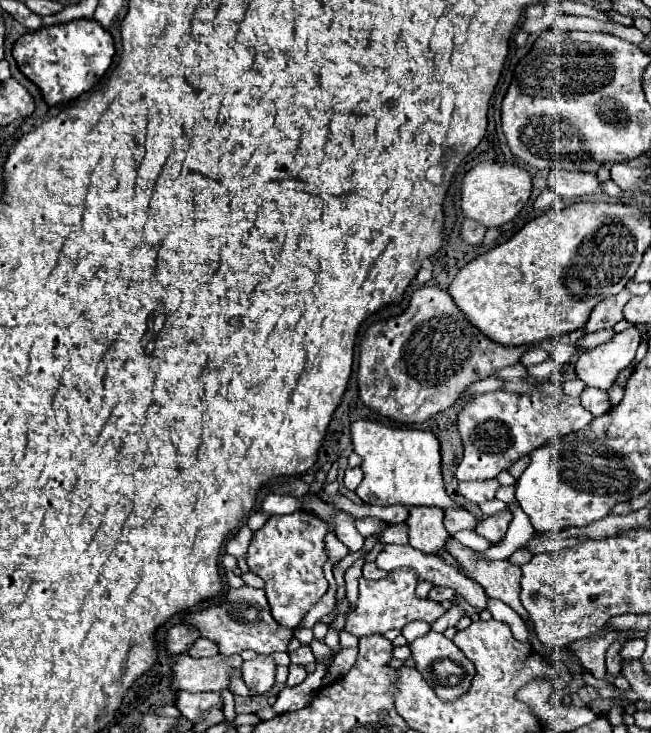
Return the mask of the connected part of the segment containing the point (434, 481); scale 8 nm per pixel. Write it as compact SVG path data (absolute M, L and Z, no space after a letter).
M358 420L352 424L352 446L362 458L364 478L356 488L356 494L366 504L390 506L458 506L452 502L442 484L440 472L440 448L438 438L432 432L384 426L374 420Z

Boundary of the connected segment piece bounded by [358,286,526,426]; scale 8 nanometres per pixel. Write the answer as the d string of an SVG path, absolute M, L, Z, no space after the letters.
M418 288L412 298L410 298L410 304L408 304L408 310L404 310L402 314L390 318L390 320L380 320L380 322L374 322L372 326L368 326L368 330L364 332L362 336L362 342L360 342L360 368L358 368L358 398L370 408L374 410L376 414L396 422L396 424L422 424L426 422L428 418L432 418L434 414L450 408L458 398L460 394L466 390L466 386L478 382L480 378L486 378L490 376L494 370L498 368L504 368L504 366L510 366L510 364L516 364L520 360L520 356L526 352L526 346L520 346L520 348L506 348L506 346L498 346L494 342L490 342L484 334L480 334L478 330L474 330L474 326L470 326L470 322L466 322L464 318L464 324L462 324L462 312L456 308L456 304L452 302L450 294L446 290L440 290L440 288Z

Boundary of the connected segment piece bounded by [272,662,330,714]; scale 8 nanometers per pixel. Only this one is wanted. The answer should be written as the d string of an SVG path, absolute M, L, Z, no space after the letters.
M316 662L316 670L314 674L308 674L306 680L294 688L284 688L278 694L276 704L272 706L276 714L284 714L284 712L292 712L292 710L300 710L304 706L308 706L312 702L312 698L316 696L316 692L322 686L322 676L326 674L330 664L326 662Z

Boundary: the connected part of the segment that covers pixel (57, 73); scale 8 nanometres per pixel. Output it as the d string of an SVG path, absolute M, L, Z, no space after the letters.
M80 18L66 24L42 26L40 30L20 36L12 48L20 70L42 90L48 106L64 104L88 92L110 68L114 40L108 30L92 20Z

